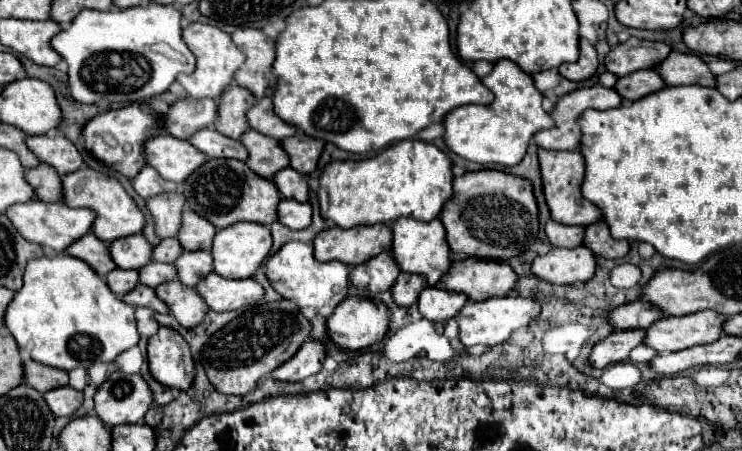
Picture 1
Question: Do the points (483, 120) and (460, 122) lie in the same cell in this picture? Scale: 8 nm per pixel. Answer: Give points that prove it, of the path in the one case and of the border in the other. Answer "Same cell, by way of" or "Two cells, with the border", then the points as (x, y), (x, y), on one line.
Same cell, by way of (471, 120)

